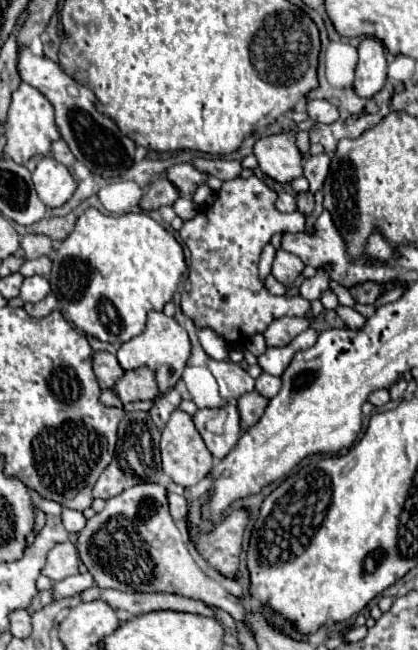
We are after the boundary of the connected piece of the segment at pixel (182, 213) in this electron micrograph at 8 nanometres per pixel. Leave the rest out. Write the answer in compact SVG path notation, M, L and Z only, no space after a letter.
M179 197L175 203L173 203L173 211L181 217L181 219L191 219L195 217L197 209L195 209L195 203L191 197Z

